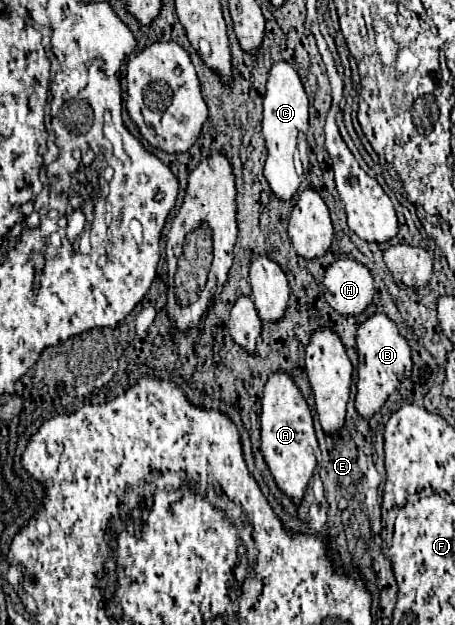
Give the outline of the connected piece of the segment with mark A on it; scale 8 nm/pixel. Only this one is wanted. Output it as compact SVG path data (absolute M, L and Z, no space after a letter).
M274 371L270 373L264 395L262 395L262 413L260 413L260 427L262 427L262 455L268 463L278 487L290 495L294 501L300 501L308 479L316 469L316 451L318 441L312 425L310 407L294 383L292 373L288 371Z

